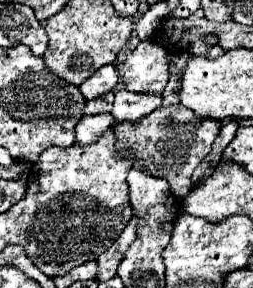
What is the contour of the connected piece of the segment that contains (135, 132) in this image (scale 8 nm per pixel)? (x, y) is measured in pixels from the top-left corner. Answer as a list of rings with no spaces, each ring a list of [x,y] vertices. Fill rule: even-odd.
[[[161,106],[149,116],[143,116],[141,120],[129,122],[117,122],[113,126],[115,132],[115,152],[117,156],[127,156],[133,150],[133,160],[143,162],[143,170],[149,172],[155,178],[165,178],[171,186],[171,192],[179,198],[187,196],[193,182],[193,170],[197,164],[207,156],[211,150],[213,140],[217,138],[221,130],[221,122],[213,118],[201,118],[195,112],[187,110],[185,106]]]

